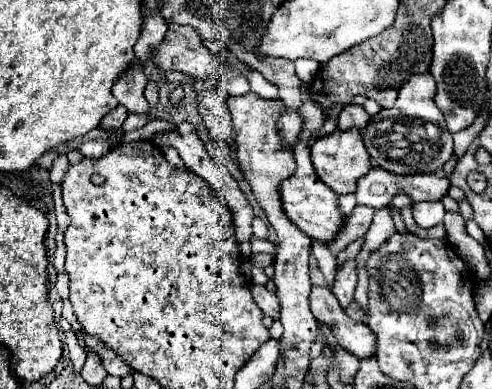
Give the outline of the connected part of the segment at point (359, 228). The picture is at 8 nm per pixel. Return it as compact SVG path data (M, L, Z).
M357 205L353 209L353 213L345 217L345 225L341 225L341 233L337 233L337 237L327 243L331 253L337 257L351 241L363 237L371 225L371 217L373 217L371 207L359 207Z

